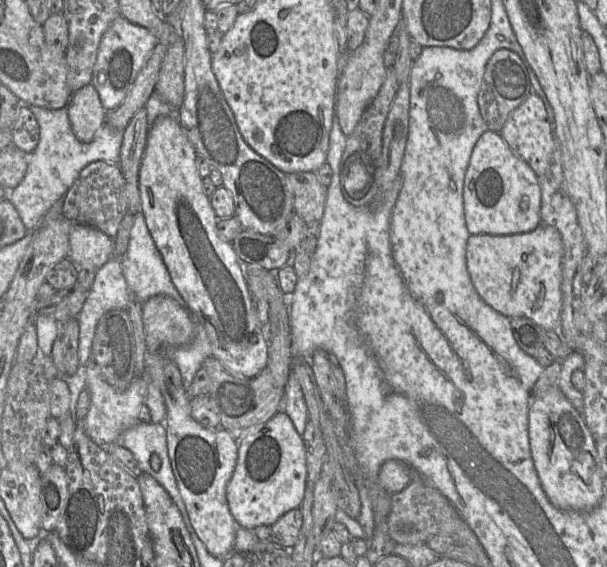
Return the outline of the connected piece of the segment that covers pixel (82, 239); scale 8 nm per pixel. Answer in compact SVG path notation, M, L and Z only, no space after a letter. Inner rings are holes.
M73 223L68 258L79 268L99 269L113 255L113 238L102 231Z

